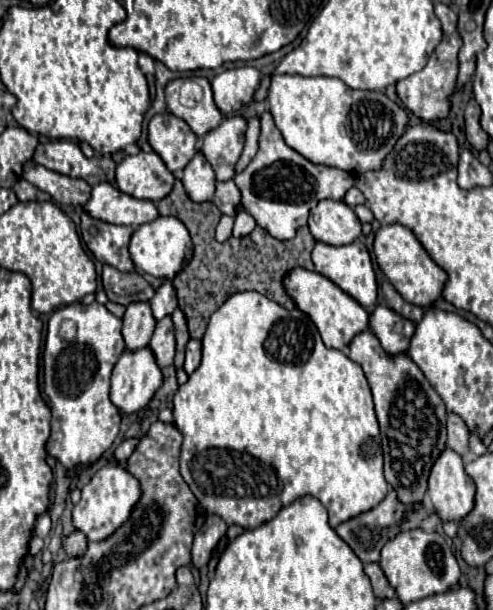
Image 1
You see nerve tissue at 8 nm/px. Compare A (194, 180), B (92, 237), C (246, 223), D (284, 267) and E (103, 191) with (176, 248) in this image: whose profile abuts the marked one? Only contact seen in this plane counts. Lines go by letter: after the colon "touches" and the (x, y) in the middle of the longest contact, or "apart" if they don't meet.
A: apart
B: touches (129, 251)
C: apart
D: touches (190, 239)
E: touches (147, 222)

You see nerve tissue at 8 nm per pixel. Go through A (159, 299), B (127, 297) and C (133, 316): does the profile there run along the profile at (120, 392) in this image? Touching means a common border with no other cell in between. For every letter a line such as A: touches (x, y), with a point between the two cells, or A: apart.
A: apart
B: apart
C: touches (136, 350)

